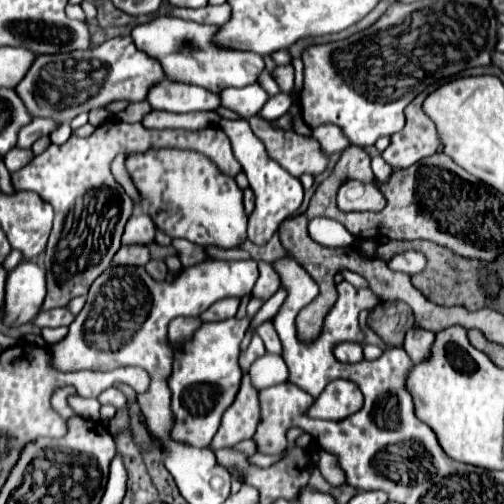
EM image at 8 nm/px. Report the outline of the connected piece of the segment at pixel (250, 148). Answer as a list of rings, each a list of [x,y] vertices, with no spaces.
[[[244,119],[222,121],[222,123],[226,125],[226,135],[230,137],[232,151],[236,155],[238,163],[242,165],[242,171],[246,173],[250,189],[254,191],[254,197],[256,197],[256,207],[254,207],[254,211],[250,213],[250,219],[248,219],[248,239],[256,245],[264,245],[278,231],[278,225],[298,211],[298,207],[302,203],[302,197],[304,197],[302,183],[294,175],[284,171],[274,159],[268,157],[264,145],[252,133],[250,125]]]

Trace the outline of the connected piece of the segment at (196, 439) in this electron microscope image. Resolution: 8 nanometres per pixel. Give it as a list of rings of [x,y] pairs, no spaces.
[[[226,319],[216,323],[202,323],[192,339],[184,341],[182,347],[172,345],[174,361],[172,373],[168,377],[168,387],[172,393],[170,409],[174,419],[172,425],[172,439],[192,447],[208,447],[212,437],[220,427],[222,413],[232,405],[238,387],[240,387],[240,367],[238,367],[238,353],[240,341],[248,329],[250,319]]]

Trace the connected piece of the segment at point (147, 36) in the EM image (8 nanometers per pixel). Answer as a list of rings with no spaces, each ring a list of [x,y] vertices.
[[[158,15],[148,23],[136,25],[132,29],[132,39],[140,51],[162,65],[164,75],[168,75],[170,81],[200,85],[214,93],[220,93],[228,87],[246,87],[256,83],[260,71],[264,69],[264,59],[252,51],[236,51],[216,45],[214,37],[218,31],[218,25],[192,23],[172,15]]]

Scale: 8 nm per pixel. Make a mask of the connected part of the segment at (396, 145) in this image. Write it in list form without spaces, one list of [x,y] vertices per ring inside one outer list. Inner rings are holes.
[[[418,95],[406,109],[406,125],[400,133],[390,137],[380,137],[374,147],[378,151],[384,151],[384,159],[394,167],[394,169],[402,169],[402,167],[410,167],[416,161],[430,157],[432,153],[436,153],[438,147],[438,139],[436,139],[436,129],[432,127],[432,121],[420,111],[420,103],[422,103],[422,95]]]

